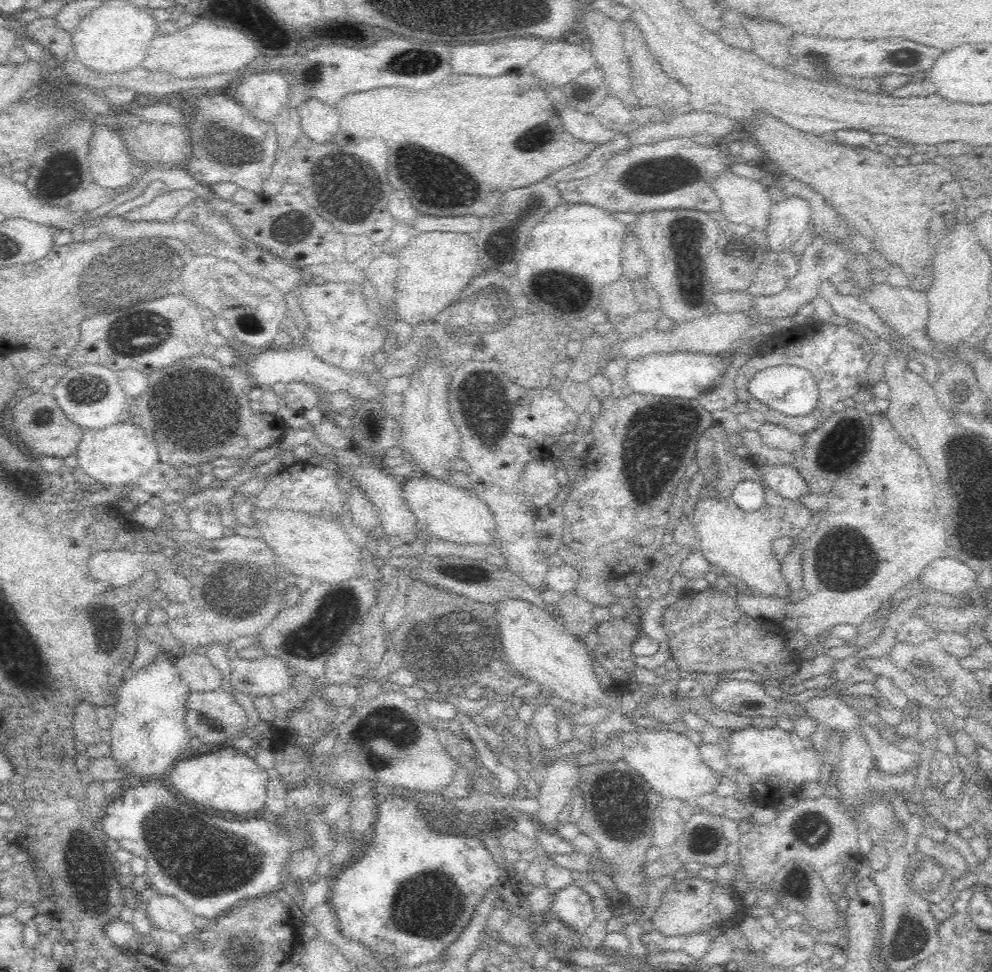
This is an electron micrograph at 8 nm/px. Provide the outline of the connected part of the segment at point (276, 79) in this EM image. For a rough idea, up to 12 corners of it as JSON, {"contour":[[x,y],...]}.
{"contour":[[250,74],[232,96],[258,120],[288,102],[282,74]]}

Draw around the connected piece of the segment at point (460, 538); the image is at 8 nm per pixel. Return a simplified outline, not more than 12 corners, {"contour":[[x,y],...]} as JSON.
{"contour":[[402,480],[419,528],[458,544],[490,544],[491,508],[463,480]]}

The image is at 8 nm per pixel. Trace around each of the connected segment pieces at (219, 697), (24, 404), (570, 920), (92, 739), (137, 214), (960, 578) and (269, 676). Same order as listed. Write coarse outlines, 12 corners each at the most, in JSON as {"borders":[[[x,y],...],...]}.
{"borders":[[[192,692],[186,726],[206,744],[238,738],[252,716],[228,692]],[[48,390],[12,405],[35,456],[75,455],[82,428]],[[578,885],[557,892],[551,911],[576,935],[594,920],[592,901]],[[75,705],[73,736],[89,753],[103,742],[97,708]],[[194,190],[165,191],[122,215],[130,221],[172,219],[199,197]],[[948,556],[922,571],[922,584],[944,594],[976,586],[976,572]],[[230,660],[232,692],[255,698],[288,690],[286,661]]]}

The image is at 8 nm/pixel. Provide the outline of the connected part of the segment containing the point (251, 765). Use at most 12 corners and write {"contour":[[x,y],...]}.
{"contour":[[232,748],[182,760],[166,779],[204,808],[261,812],[266,770]]}

